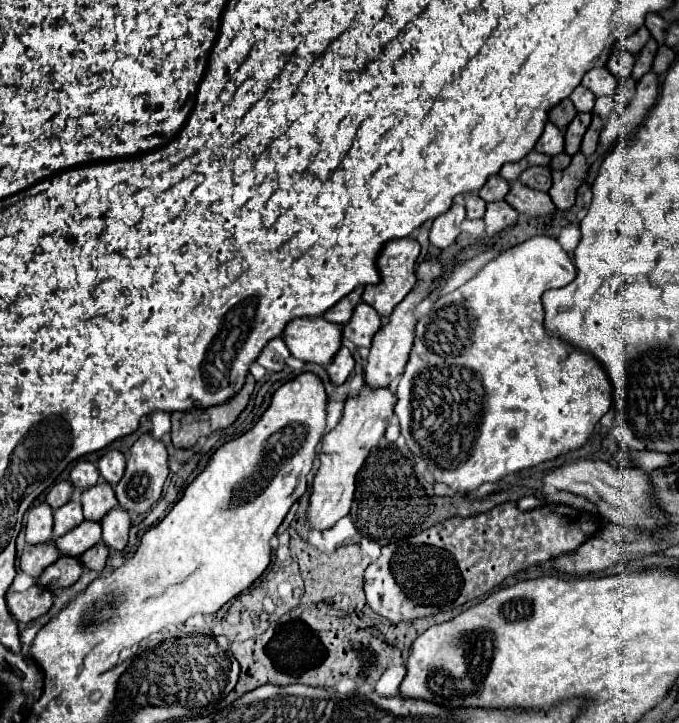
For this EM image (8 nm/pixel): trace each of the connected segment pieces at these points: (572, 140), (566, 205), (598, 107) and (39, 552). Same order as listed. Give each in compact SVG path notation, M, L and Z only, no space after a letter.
M578 113L572 119L572 123L568 125L566 135L564 135L564 151L568 155L574 155L580 149L580 141L582 141L582 137L590 125L590 119L592 119L590 113Z
M580 151L572 157L572 161L566 169L552 171L552 189L548 193L558 209L564 211L564 209L570 209L574 205L576 189L584 181L586 171L588 171L586 157Z
M602 95L596 97L596 105L594 105L594 113L600 115L602 119L608 119L608 113L614 109L614 99L610 95Z
M54 541L42 543L42 545L26 545L22 555L20 555L20 569L28 575L32 575L34 579L40 577L40 573L52 565L56 559L60 557L58 547L54 545Z

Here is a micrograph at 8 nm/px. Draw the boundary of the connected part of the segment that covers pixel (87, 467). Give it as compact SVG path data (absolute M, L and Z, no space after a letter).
M80 459L74 463L74 467L70 471L70 481L78 491L84 491L84 489L88 489L100 481L100 473L98 473L94 463Z

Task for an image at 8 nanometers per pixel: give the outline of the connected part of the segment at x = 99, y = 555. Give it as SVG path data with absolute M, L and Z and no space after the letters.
M96 543L94 547L90 547L86 553L82 553L82 563L86 569L96 569L102 571L106 565L106 557L108 557L108 547L104 543Z

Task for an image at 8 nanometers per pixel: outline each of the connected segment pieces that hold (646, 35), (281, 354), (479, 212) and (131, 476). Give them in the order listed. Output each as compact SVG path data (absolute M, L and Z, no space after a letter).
M640 27L638 31L634 31L634 33L626 39L626 49L636 55L636 53L646 45L648 39L650 39L650 31L648 31L646 27Z
M274 337L266 343L266 347L262 349L260 357L256 359L262 367L272 369L272 371L280 371L284 367L284 359L290 355L286 343L282 341L282 337Z
M466 193L464 201L466 201L466 217L468 219L478 219L478 217L484 215L484 209L486 209L486 201L484 199L480 199L474 193Z
M144 433L130 449L130 457L126 461L126 471L124 477L120 479L120 483L114 487L118 503L122 509L126 511L134 511L138 515L146 513L148 509L152 509L156 505L156 501L162 495L162 487L164 481L168 477L168 453L166 453L166 445L156 439L152 433Z

